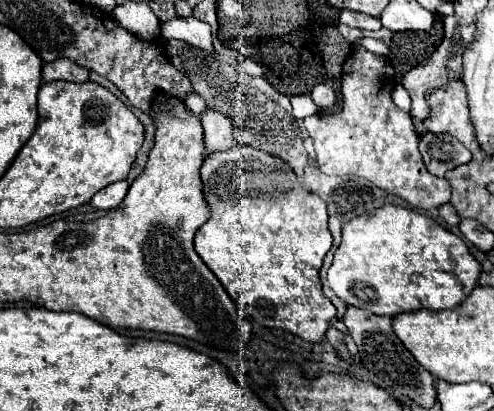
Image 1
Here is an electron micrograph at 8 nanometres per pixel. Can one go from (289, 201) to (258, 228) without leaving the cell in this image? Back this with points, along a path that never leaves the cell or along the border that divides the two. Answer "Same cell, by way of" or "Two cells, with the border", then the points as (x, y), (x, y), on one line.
Same cell, by way of (276, 201), (260, 213)

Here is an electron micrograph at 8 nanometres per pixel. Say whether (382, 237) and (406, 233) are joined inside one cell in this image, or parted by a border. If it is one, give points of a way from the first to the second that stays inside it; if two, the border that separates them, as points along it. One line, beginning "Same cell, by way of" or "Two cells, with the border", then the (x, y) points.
Same cell, by way of (394, 239)

